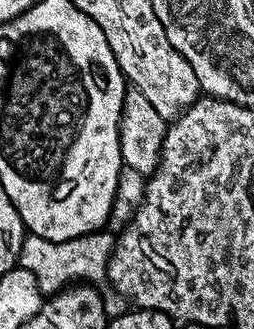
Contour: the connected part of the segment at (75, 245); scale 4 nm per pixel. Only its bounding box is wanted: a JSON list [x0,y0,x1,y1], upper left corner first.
[18,229,116,297]

